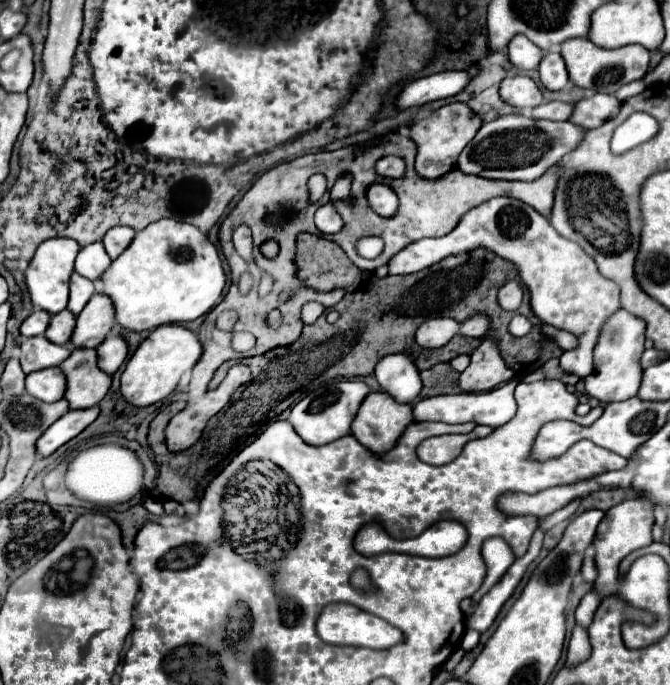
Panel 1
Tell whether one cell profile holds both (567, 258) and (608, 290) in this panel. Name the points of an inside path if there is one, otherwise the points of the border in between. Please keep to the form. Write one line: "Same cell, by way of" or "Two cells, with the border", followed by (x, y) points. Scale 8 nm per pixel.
Same cell, by way of (572, 275)

